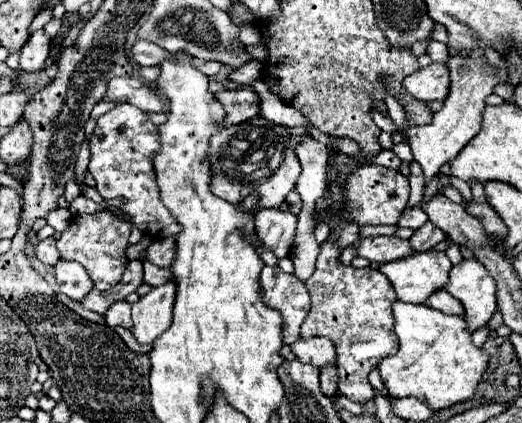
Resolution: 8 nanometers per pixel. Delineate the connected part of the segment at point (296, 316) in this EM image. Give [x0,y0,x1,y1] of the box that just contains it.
[260,267,310,345]

